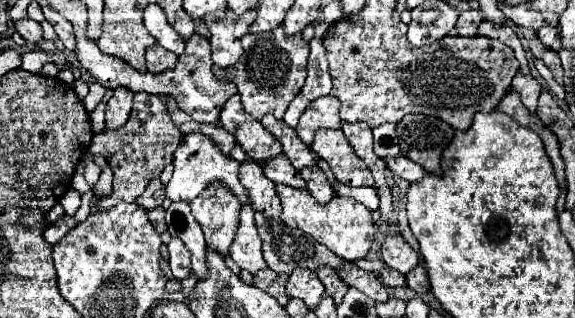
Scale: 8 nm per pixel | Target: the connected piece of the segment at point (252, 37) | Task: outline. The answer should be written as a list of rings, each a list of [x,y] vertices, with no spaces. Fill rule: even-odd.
[[[281,26],[271,32],[263,32],[263,34],[245,34],[241,38],[241,42],[243,42],[243,50],[245,50],[243,58],[235,66],[229,66],[229,68],[213,66],[213,74],[221,80],[231,80],[237,84],[245,112],[249,112],[257,120],[261,120],[265,114],[271,112],[277,120],[281,120],[287,106],[291,104],[291,100],[297,96],[297,92],[305,84],[305,76],[307,76],[305,66],[307,66],[307,56],[309,56],[309,44],[301,38],[301,34],[287,36]]]

